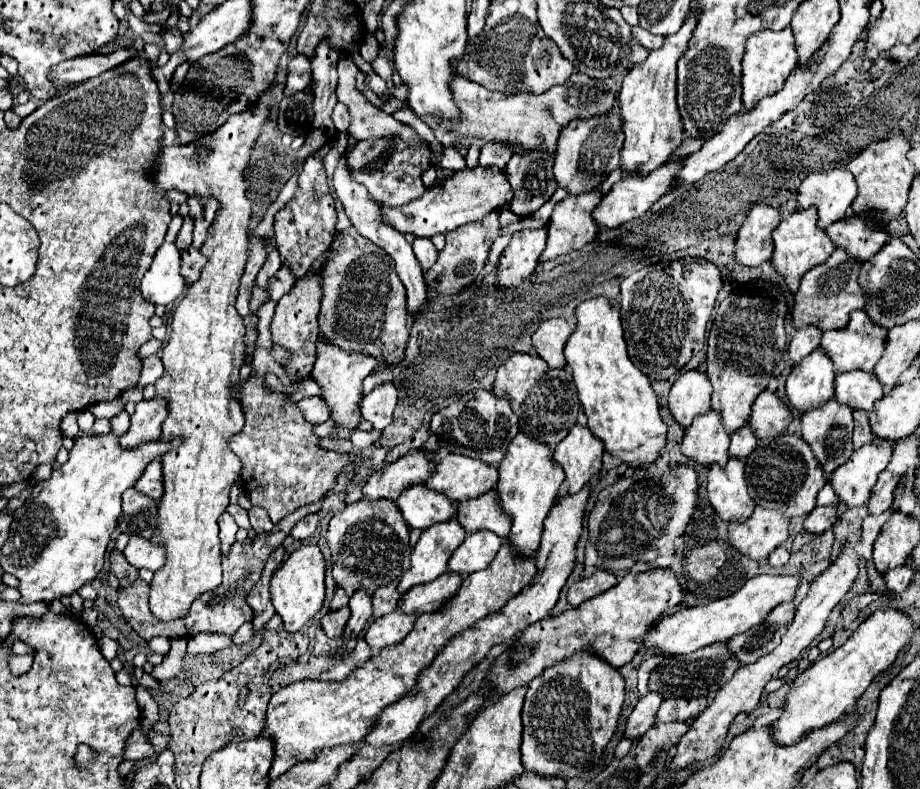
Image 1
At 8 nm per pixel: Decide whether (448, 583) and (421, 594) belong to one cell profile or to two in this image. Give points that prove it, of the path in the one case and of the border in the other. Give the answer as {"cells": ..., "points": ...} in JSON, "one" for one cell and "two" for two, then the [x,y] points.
{"cells":"one","points":[[435,593]]}

